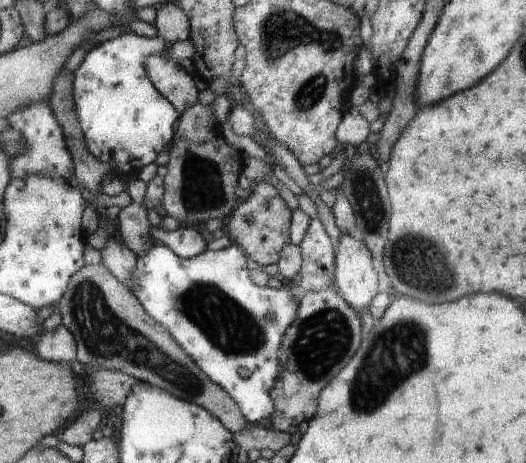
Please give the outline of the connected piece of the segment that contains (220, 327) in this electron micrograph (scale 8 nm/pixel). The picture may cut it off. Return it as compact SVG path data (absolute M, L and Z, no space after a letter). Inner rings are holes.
M156 243L137 259L132 292L152 319L165 326L187 354L240 405L244 416L251 423L267 423L277 412L277 404L271 397L272 390L281 380L281 346L290 326L298 318L300 302L292 294L291 286L284 281L280 289L252 282L248 270L248 254L238 244L219 251L206 251L194 258L178 256L170 247ZM242 369L249 370L249 377L242 376Z

